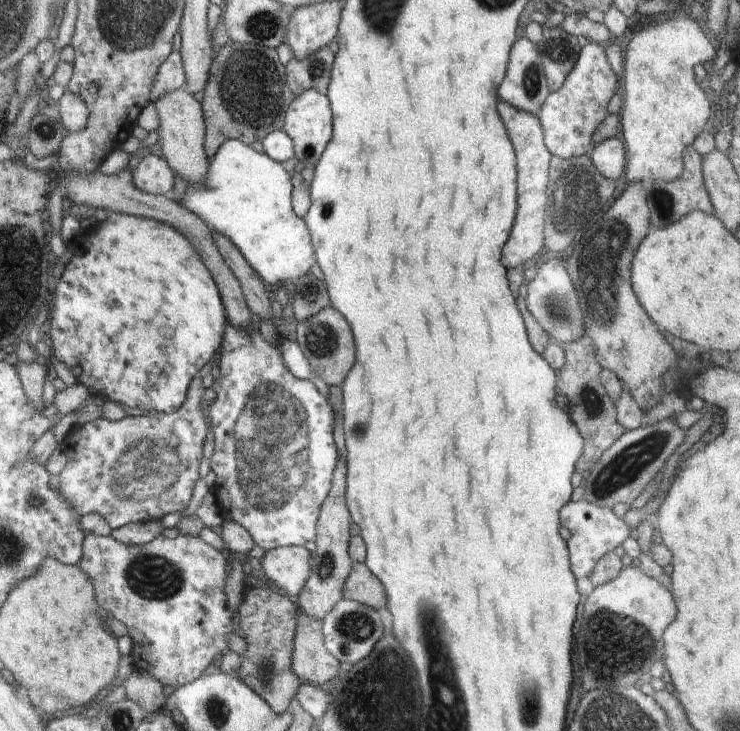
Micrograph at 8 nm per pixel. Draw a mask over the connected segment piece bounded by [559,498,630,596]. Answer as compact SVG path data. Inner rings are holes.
M583 498L576 502L570 501L566 506L562 506L559 519L560 524L566 526L572 534L568 540L570 570L578 580L582 596L586 596L593 589L590 584L590 574L594 572L598 561L630 537L630 528L624 522L624 517L616 516L612 508L600 508L596 504L586 502Z

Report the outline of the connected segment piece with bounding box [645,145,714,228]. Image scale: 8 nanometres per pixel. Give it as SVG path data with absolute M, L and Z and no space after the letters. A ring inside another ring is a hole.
M693 145L687 146L682 153L684 170L676 180L672 182L649 181L645 185L646 202L650 212L652 228L663 227L672 224L692 210L700 210L706 214L714 215L714 208L708 196L708 190L704 186L701 154L696 152Z

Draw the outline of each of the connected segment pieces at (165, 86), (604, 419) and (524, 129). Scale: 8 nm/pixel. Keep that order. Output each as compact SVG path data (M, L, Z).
M176 50L164 60L152 82L152 100L160 100L164 94L185 88L186 75L182 64L182 56Z
M587 335L576 342L566 342L562 345L566 362L560 370L555 370L557 375L556 394L558 395L566 413L573 424L576 424L580 436L584 440L582 456L578 458L577 470L582 474L593 469L604 452L608 450L628 429L620 426L617 418L616 403L610 400L601 382L602 366L596 360L594 342Z
M498 102L498 114L504 122L508 138L514 146L514 152L516 152L518 214L516 214L516 222L514 222L514 228L510 232L510 238L508 238L506 246L502 248L502 264L506 268L516 268L516 266L521 267L524 262L532 260L538 252L545 250L545 220L549 211L551 211L546 189L549 186L552 154L544 144L544 136L538 116L528 114L524 110L518 110L514 106L508 106L504 102Z

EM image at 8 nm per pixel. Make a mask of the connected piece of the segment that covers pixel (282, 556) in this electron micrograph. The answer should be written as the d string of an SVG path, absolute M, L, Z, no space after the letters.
M285 546L267 550L261 558L262 569L274 588L283 588L294 598L310 576L312 553L301 546Z

